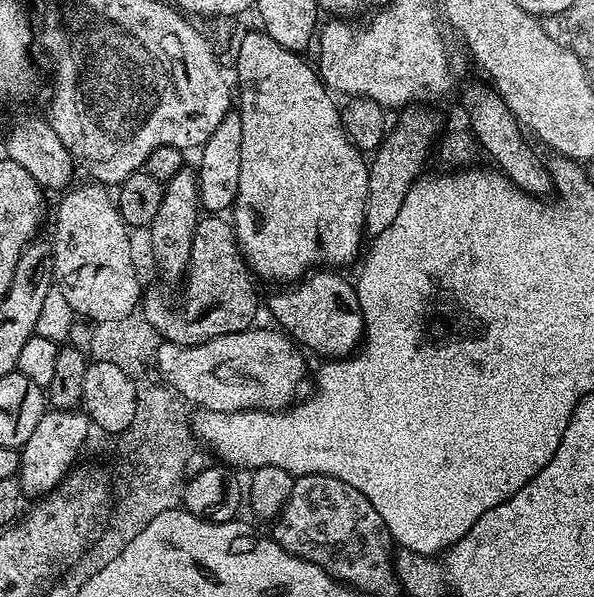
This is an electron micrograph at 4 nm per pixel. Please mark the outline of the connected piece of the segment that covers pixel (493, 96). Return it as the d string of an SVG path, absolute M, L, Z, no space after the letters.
M472 83L464 91L464 111L468 114L468 123L472 126L477 141L488 150L489 157L496 162L493 164L503 171L516 187L527 195L547 196L547 191L553 188L552 178L542 166L542 159L540 163L539 157L524 144L524 139L520 136L522 128L496 88L484 83Z

